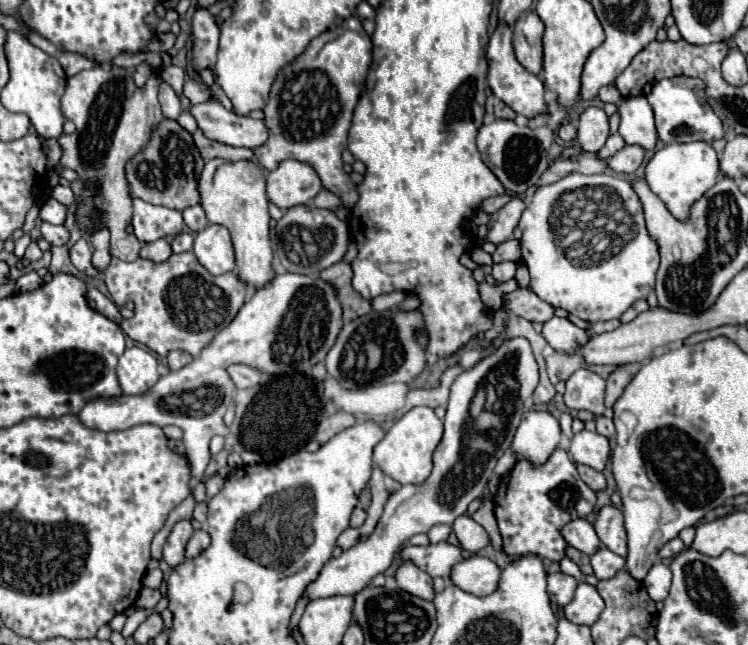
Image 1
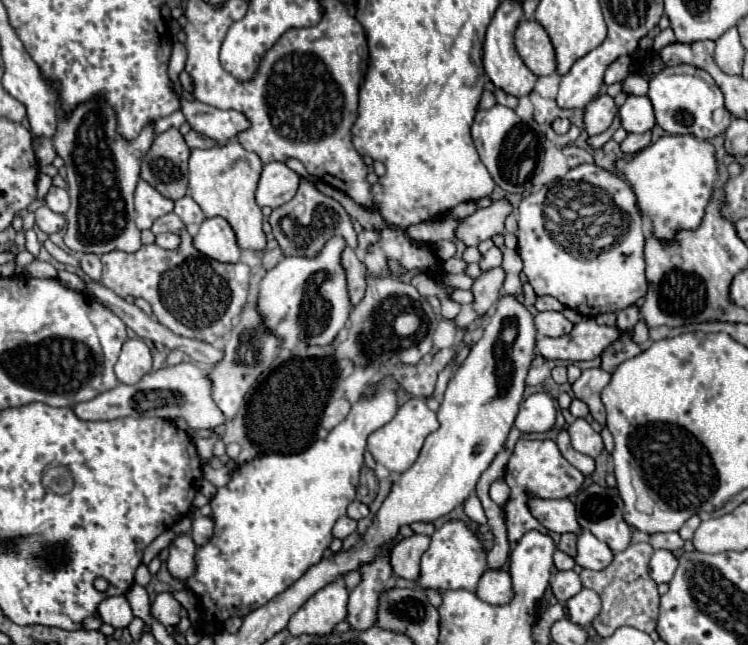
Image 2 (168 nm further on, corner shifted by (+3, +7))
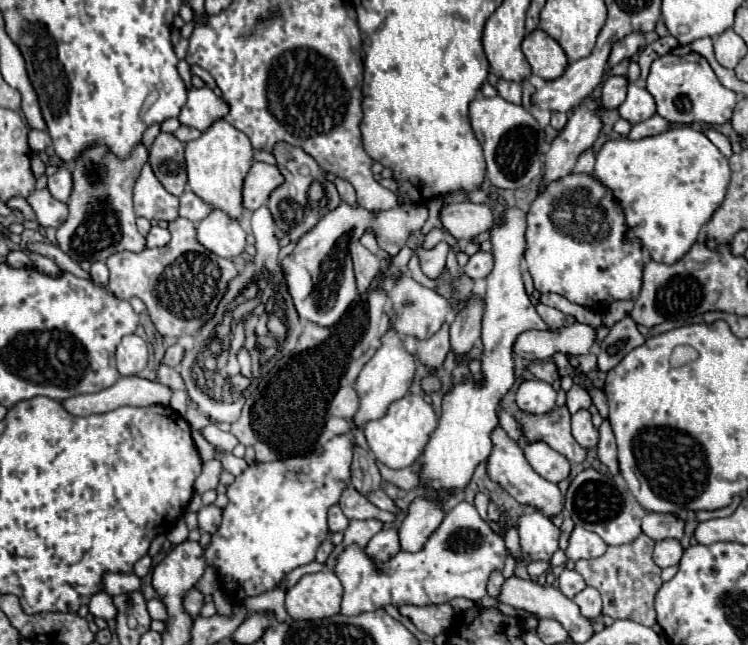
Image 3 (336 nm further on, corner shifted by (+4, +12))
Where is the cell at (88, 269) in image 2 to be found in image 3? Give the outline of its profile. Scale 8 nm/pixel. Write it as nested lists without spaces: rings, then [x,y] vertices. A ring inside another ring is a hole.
[[[93,262],[93,264],[91,264],[91,276],[93,276],[95,282],[107,284],[107,280],[109,280],[109,270],[107,270],[105,262]]]

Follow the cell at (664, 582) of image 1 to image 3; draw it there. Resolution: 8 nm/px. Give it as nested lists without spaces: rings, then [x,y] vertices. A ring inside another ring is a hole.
[[[661,540],[655,542],[655,552],[653,552],[653,562],[659,568],[667,568],[673,566],[681,560],[683,556],[683,548],[679,544],[679,540]]]

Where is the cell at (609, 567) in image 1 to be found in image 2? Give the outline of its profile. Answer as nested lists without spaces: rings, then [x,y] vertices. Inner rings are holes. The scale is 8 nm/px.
[[[590,531],[578,533],[578,553],[574,557],[576,565],[600,571],[610,565],[612,557],[614,557],[614,553],[610,551],[610,547],[606,543],[598,541]]]

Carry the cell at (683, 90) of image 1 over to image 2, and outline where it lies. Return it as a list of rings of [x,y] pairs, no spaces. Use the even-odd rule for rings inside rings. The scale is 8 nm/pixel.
[[[678,65],[678,67],[666,67],[662,73],[658,73],[650,81],[648,97],[654,105],[656,123],[668,131],[678,135],[694,135],[698,139],[712,139],[720,133],[724,133],[732,121],[728,109],[724,107],[724,97],[714,79],[696,67],[690,65]]]

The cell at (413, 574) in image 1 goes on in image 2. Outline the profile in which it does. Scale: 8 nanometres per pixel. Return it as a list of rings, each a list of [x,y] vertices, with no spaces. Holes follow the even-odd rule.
[[[412,533],[410,537],[398,541],[390,551],[394,573],[404,579],[416,579],[420,571],[420,557],[428,549],[428,545],[430,545],[430,537],[420,533]]]

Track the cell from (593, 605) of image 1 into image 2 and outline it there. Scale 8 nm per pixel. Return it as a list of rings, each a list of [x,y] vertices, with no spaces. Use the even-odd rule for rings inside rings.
[[[582,589],[578,595],[566,601],[570,619],[582,627],[588,627],[600,613],[600,597],[592,589]]]

